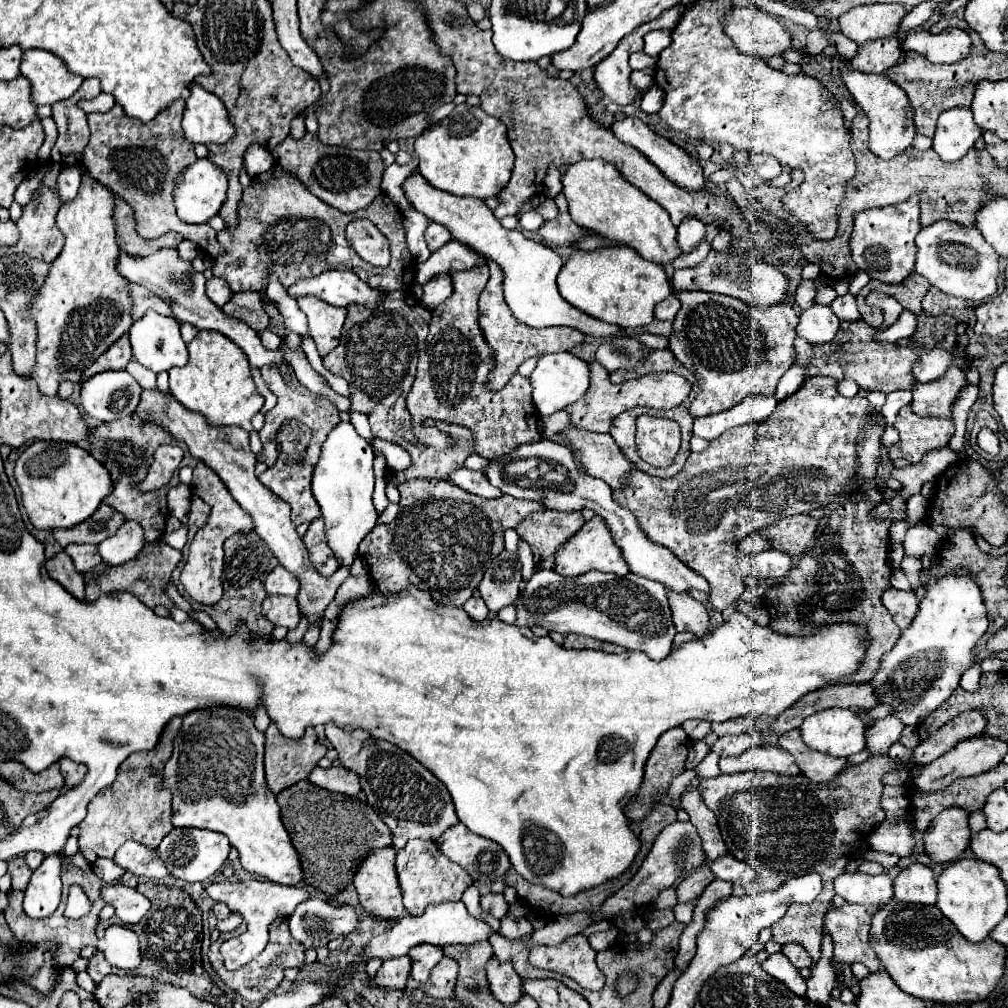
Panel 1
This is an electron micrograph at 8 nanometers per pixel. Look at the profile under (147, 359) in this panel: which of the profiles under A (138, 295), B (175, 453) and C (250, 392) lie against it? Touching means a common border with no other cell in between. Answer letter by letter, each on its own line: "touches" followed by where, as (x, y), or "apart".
A: touches (155, 312)
B: apart
C: touches (185, 363)

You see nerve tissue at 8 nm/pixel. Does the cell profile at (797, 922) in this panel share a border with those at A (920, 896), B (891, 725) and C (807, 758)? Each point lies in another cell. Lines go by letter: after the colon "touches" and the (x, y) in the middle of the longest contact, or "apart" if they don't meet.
A: apart
B: touches (878, 754)
C: touches (825, 781)

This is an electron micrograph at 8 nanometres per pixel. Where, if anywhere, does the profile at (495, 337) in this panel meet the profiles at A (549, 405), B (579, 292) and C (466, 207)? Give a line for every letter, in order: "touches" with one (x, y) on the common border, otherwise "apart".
A: touches (555, 352)
B: apart
C: touches (520, 320)

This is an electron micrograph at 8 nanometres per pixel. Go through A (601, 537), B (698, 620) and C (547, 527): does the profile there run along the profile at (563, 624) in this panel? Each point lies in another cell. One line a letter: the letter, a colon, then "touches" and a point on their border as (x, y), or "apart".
A: touches (589, 570)
B: touches (671, 611)
C: touches (545, 568)

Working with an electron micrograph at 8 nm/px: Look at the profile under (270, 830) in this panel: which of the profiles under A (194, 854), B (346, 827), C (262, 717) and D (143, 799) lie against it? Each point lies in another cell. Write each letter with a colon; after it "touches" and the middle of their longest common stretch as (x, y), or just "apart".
A: touches (208, 829)
B: touches (289, 838)
C: touches (254, 723)
D: touches (162, 772)

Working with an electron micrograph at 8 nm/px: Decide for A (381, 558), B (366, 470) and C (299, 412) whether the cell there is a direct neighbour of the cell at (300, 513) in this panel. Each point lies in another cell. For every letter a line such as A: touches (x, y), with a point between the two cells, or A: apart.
A: apart
B: touches (312, 493)
C: touches (276, 458)

